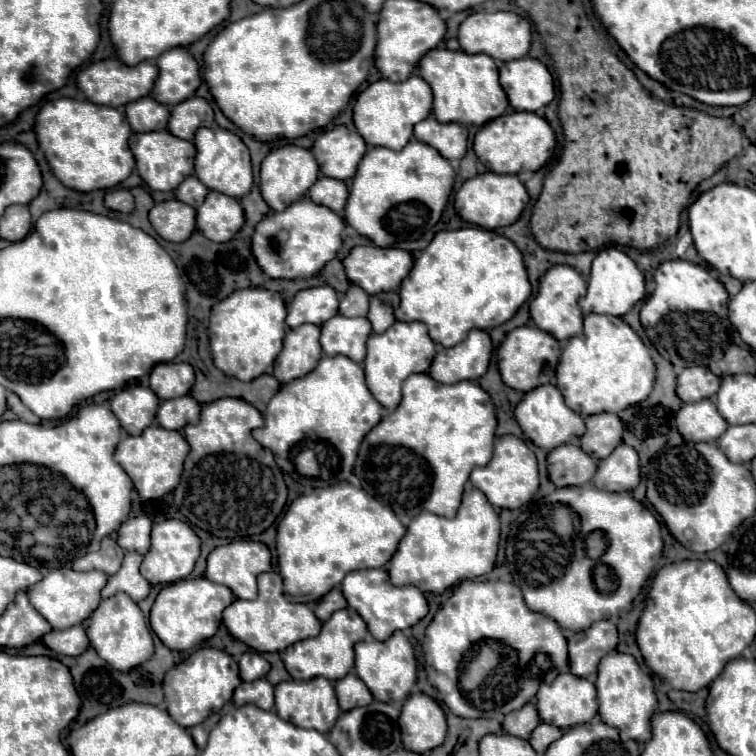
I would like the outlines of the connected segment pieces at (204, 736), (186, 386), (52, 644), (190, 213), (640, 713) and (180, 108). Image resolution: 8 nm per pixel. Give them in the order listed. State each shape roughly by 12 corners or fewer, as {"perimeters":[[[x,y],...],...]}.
{"perimeters":[[[202,724],[190,730],[196,746],[202,750],[208,730]],[[186,362],[154,366],[150,388],[160,400],[180,398],[194,384]],[[82,626],[52,630],[42,642],[56,654],[80,656],[88,648]],[[178,200],[150,210],[154,230],[184,242],[196,230],[196,210]],[[634,656],[598,666],[600,718],[622,738],[650,740],[658,700]],[[192,96],[172,108],[168,130],[192,140],[214,124],[212,106]]]}

